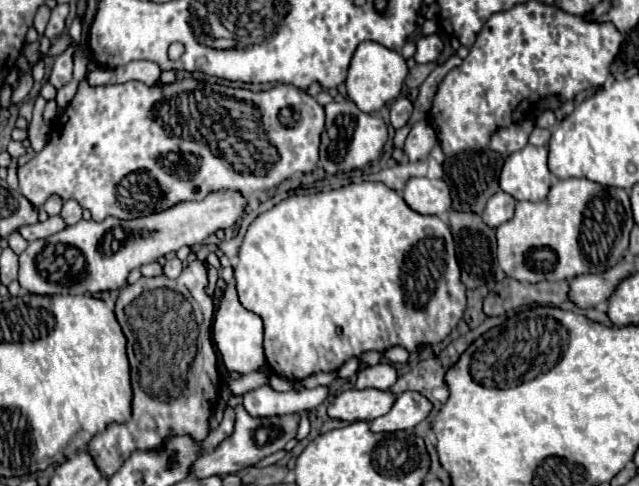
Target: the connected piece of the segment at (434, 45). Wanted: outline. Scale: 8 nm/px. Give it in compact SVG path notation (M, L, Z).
M431 35L431 37L421 37L417 41L417 53L415 53L415 61L417 63L433 63L437 61L437 57L441 55L445 43L439 35Z

